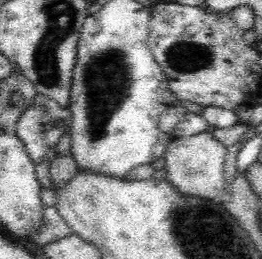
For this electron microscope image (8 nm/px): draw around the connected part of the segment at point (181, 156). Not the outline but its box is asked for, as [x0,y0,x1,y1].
[163,130,228,200]

